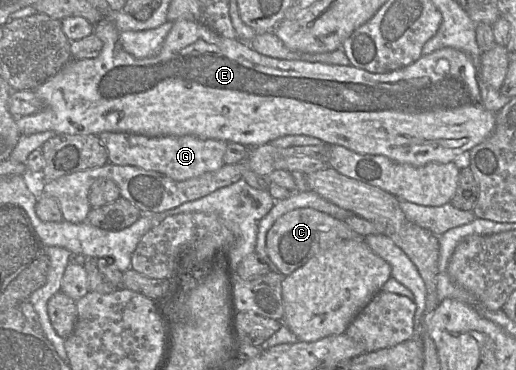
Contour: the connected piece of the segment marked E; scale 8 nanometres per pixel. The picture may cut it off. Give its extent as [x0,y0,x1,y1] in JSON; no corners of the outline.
[16,18,496,166]

